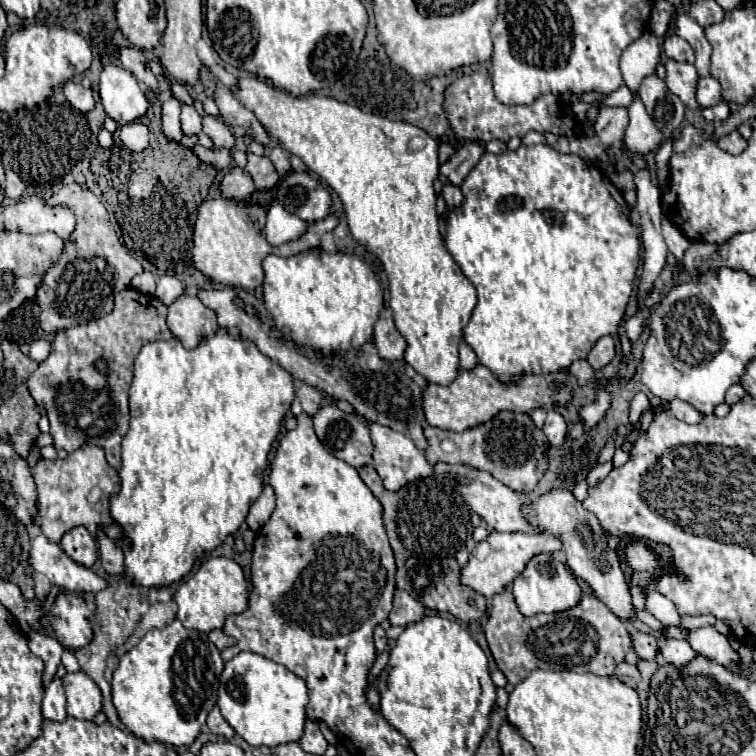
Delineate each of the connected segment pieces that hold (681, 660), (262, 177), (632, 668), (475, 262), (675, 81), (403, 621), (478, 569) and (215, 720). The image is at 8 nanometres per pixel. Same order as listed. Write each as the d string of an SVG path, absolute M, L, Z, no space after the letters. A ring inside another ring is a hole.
M670 639L666 645L662 645L660 649L660 659L662 663L670 663L674 667L684 667L688 665L694 657L698 657L700 653L694 651L690 647L688 641L682 641L682 639Z
M248 153L248 161L246 161L244 171L252 177L256 189L260 189L260 191L272 189L278 181L278 173L268 157L256 157L256 155Z
M620 663L616 667L616 677L630 687L636 687L640 683L640 671L636 669L636 665L630 665L630 663Z
M544 143L532 147L520 145L516 151L486 153L480 163L468 173L460 189L464 191L464 203L448 215L446 247L462 269L464 277L470 279L470 283L478 291L478 305L472 313L470 323L464 329L464 339L476 351L478 361L484 367L488 367L500 381L514 381L522 373L554 373L560 369L568 369L576 359L586 359L588 351L600 337L614 335L618 331L632 293L632 281L640 265L640 229L630 223L630 209L622 199L622 193L594 163L588 163L578 155L560 153Z
M668 59L666 61L666 85L674 95L680 97L680 101L686 107L698 109L698 103L696 103L698 73L696 73L694 65L676 63L674 59Z
M396 589L394 593L394 605L390 611L390 625L408 625L414 621L420 621L424 617L424 607L420 603L416 603L416 599L412 599L412 595L408 595L402 589Z
M492 531L484 541L476 543L470 561L464 565L462 583L482 593L486 599L500 593L510 581L514 581L526 567L526 563L538 553L558 553L560 543L552 535L528 535L528 533L498 533Z
M214 707L214 709L210 711L206 725L208 725L208 729L210 729L212 733L216 733L216 735L224 735L228 741L234 737L234 729L226 723L226 719L222 717L222 713L220 713L218 707Z

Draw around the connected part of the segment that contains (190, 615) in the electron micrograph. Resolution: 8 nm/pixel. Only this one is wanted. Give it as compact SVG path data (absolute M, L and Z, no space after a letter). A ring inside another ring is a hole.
M210 557L200 565L196 575L180 583L174 601L178 603L178 619L184 623L184 627L204 633L220 629L228 615L242 613L248 607L248 585L244 579L244 571L234 559Z

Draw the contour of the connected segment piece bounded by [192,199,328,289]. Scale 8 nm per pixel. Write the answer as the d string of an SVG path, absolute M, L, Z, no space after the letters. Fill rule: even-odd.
M226 199L204 201L194 225L192 255L194 255L196 269L200 269L204 275L208 275L210 279L218 283L234 285L240 289L256 289L258 285L262 285L262 277L264 277L262 261L266 259L266 255L276 253L280 257L292 257L306 249L318 249L320 233L328 231L328 225L326 225L328 219L322 219L322 221L310 223L310 229L304 237L290 241L282 247L272 247L268 245L264 237L266 218L267 209L262 209L260 205L246 205L244 201L228 203Z

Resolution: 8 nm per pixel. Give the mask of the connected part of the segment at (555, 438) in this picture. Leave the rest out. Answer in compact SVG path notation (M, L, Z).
M554 409L548 411L548 419L546 419L542 431L548 437L548 441L550 441L552 447L562 445L564 439L566 439L566 431L568 431L568 425L566 425L564 415L558 413L558 411L554 411Z

